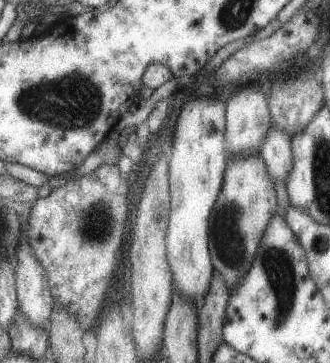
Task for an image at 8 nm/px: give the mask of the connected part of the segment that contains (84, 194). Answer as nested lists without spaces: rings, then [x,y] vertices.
[[[103,163],[99,167],[52,188],[45,198],[36,198],[27,217],[27,239],[39,265],[43,267],[49,283],[52,300],[71,315],[86,330],[91,331],[105,306],[105,293],[113,279],[113,271],[119,259],[119,245],[125,233],[127,219],[127,180],[115,164]]]

